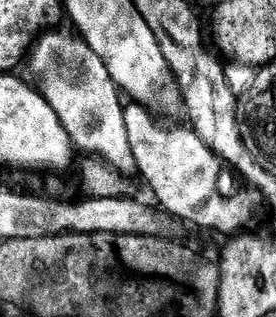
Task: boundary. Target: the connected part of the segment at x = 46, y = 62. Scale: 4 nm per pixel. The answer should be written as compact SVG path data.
M75 34L48 35L33 46L28 59L35 77L40 80L38 89L42 97L56 113L77 150L96 154L122 173L132 171L135 164L122 118L119 88L109 78L105 66L88 48L81 46Z

